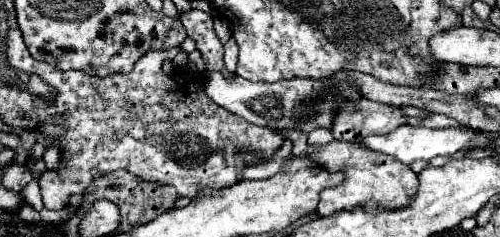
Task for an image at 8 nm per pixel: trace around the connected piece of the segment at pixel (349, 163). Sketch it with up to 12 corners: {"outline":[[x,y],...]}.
{"outline":[[357,142],[307,146],[299,158],[345,174],[317,208],[401,208],[417,174]]}

